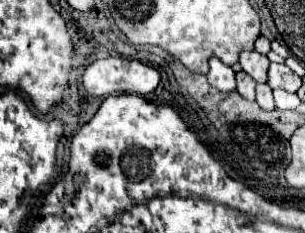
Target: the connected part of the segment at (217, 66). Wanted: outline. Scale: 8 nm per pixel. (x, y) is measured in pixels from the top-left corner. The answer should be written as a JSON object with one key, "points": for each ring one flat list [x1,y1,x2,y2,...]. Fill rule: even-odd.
{"points":[[216,56,210,58,210,72,208,72,208,82,222,90,222,92,230,92,236,88,236,74,230,66,222,64]]}

